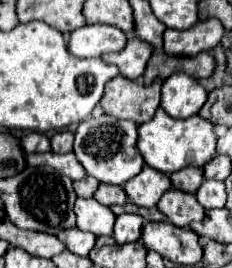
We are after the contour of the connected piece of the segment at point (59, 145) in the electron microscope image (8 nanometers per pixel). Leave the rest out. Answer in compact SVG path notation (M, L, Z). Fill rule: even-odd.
M58 131L56 135L52 135L52 151L54 153L70 153L72 151L72 143L74 143L74 135L70 131Z

